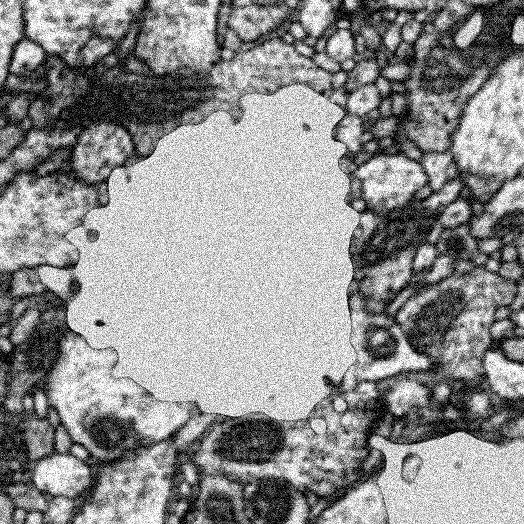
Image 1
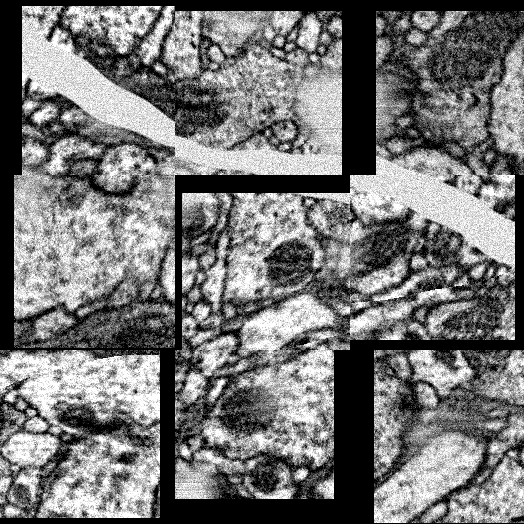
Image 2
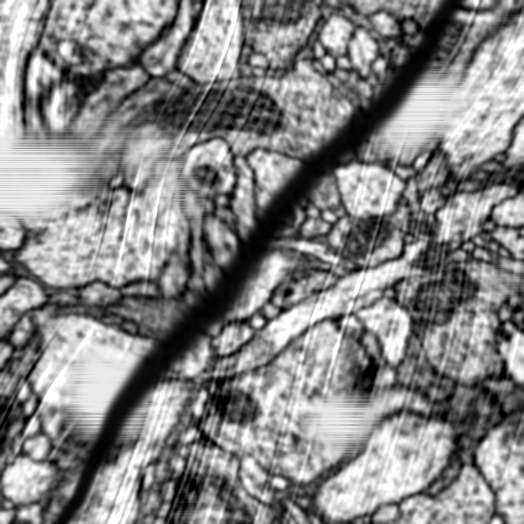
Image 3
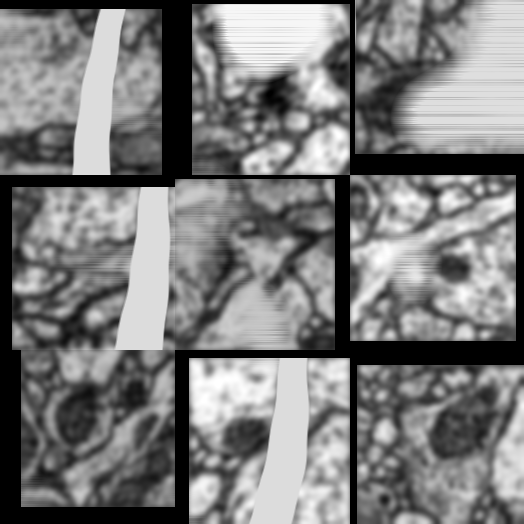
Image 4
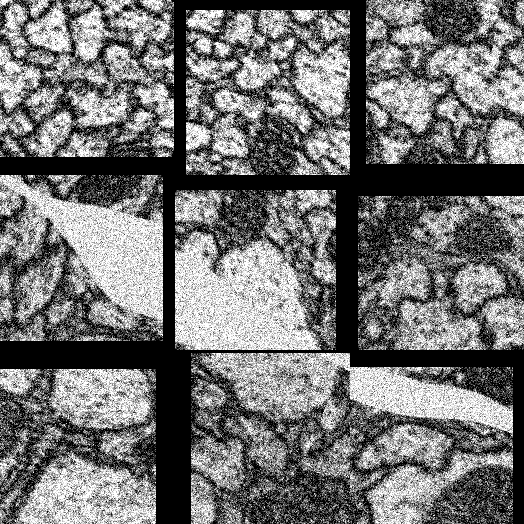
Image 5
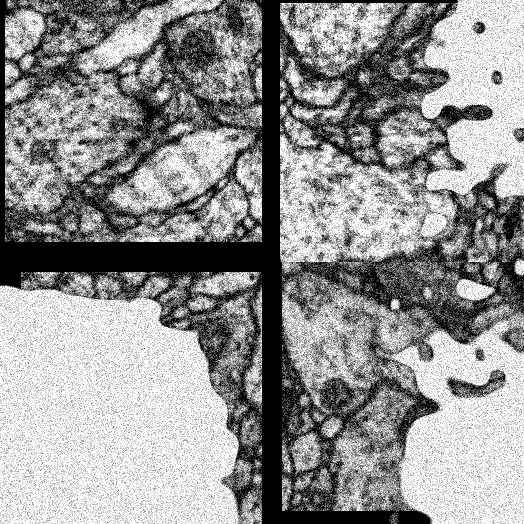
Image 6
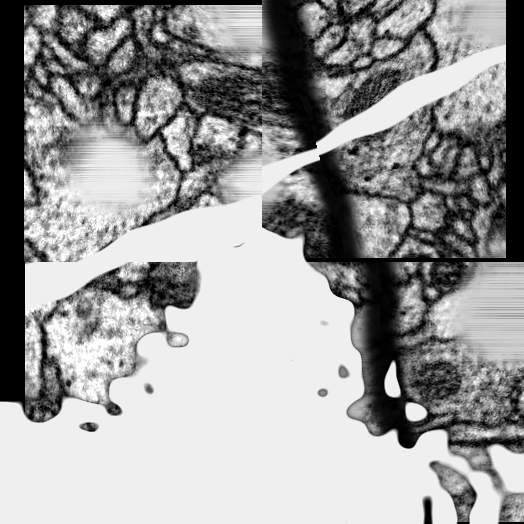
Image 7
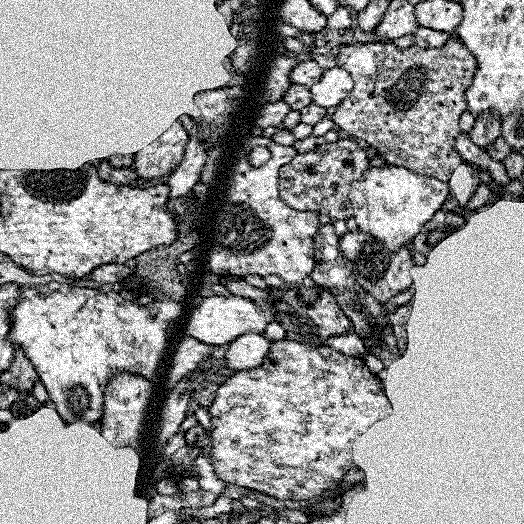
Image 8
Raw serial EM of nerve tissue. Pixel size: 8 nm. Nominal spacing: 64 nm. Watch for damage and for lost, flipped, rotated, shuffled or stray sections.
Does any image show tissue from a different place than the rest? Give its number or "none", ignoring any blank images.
5

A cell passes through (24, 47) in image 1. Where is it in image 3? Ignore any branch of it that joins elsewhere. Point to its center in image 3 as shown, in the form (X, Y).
(42, 72)

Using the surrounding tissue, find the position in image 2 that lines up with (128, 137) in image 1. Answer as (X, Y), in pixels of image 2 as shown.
(151, 159)

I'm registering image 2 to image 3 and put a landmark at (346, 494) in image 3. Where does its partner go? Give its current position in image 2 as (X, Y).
(400, 495)

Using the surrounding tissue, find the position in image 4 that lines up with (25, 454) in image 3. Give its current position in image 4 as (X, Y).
(199, 470)

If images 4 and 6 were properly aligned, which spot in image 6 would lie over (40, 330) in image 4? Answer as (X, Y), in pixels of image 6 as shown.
(319, 128)

